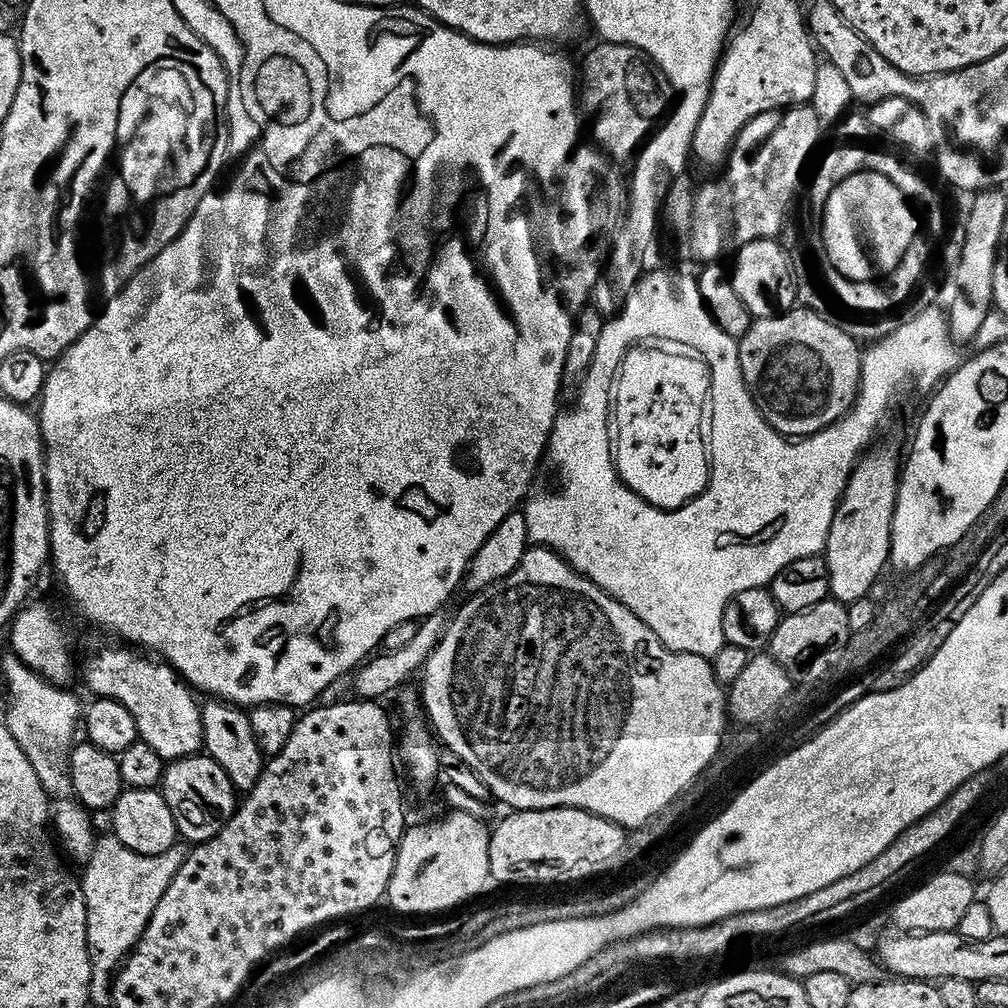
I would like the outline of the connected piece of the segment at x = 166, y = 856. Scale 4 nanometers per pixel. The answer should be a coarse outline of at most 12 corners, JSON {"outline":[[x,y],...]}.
{"outline":[[101,835],[83,865],[88,999],[107,1005],[189,845]]}

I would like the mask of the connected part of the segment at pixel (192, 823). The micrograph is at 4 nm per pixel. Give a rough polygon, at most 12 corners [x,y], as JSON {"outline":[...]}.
{"outline":[[207,754],[171,761],[158,788],[188,842],[218,834],[238,789]]}

